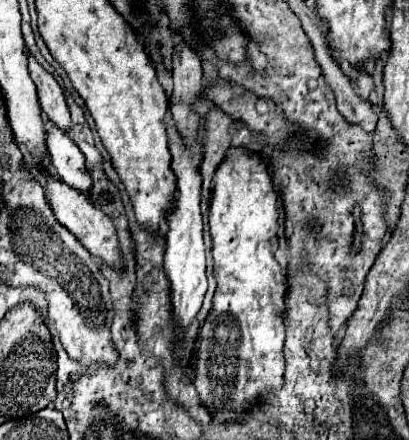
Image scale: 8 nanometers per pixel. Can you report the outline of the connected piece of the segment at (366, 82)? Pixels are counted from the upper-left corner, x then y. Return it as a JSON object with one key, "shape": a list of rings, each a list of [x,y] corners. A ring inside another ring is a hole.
{"shape":[[[356,74],[356,84],[358,84],[358,90],[360,90],[360,96],[368,100],[368,92],[372,88],[372,76],[370,74]]]}

